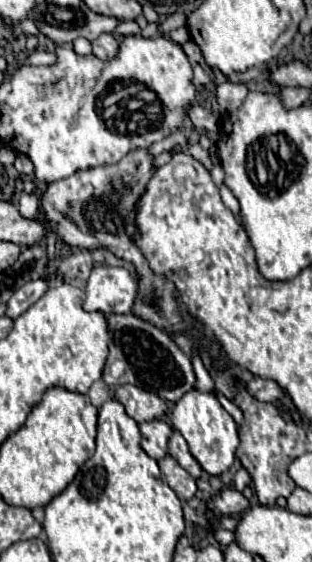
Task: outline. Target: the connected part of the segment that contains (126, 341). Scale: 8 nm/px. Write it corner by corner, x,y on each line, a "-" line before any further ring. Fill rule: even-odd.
126,313
122,317
108,317
108,325
112,331
112,343
110,343
110,355
108,363
104,367
104,381
108,385
136,385
144,391
152,391
160,395
164,401
178,401
184,393
188,393
194,387
194,369
190,363
190,357
180,351
180,347
164,335
162,329
150,325
148,321
138,319
134,313
-
114,361
126,363
126,371
116,379
108,371
108,367
-
166,381
166,387
164,387

